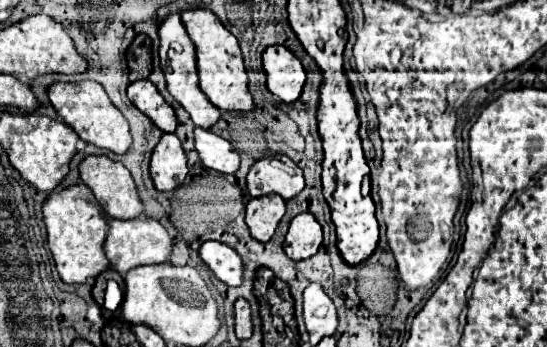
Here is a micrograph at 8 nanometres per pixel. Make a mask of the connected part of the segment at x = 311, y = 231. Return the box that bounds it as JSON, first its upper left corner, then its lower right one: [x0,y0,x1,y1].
[283,213,323,261]

